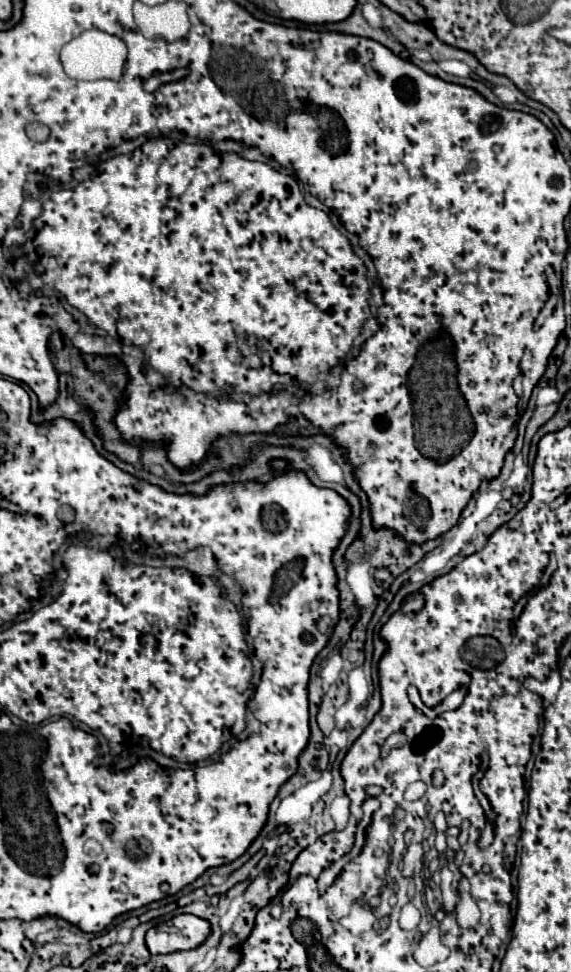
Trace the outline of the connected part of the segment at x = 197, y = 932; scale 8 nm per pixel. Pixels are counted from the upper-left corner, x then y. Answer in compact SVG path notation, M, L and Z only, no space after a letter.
M177 915L161 927L147 931L147 947L153 955L175 953L181 949L195 949L211 935L211 923L197 915Z

